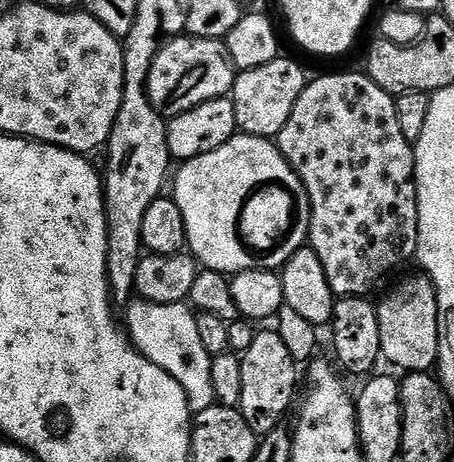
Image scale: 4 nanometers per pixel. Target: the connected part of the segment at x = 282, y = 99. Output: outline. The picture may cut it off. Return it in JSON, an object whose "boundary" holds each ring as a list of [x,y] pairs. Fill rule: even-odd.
{"boundary":[[[278,56],[269,63],[263,63],[252,70],[245,70],[236,75],[236,78],[233,78],[233,105],[242,133],[254,134],[256,138],[274,139],[281,132],[281,128],[285,128],[301,92],[308,84],[309,74],[306,74],[293,59]]]}

